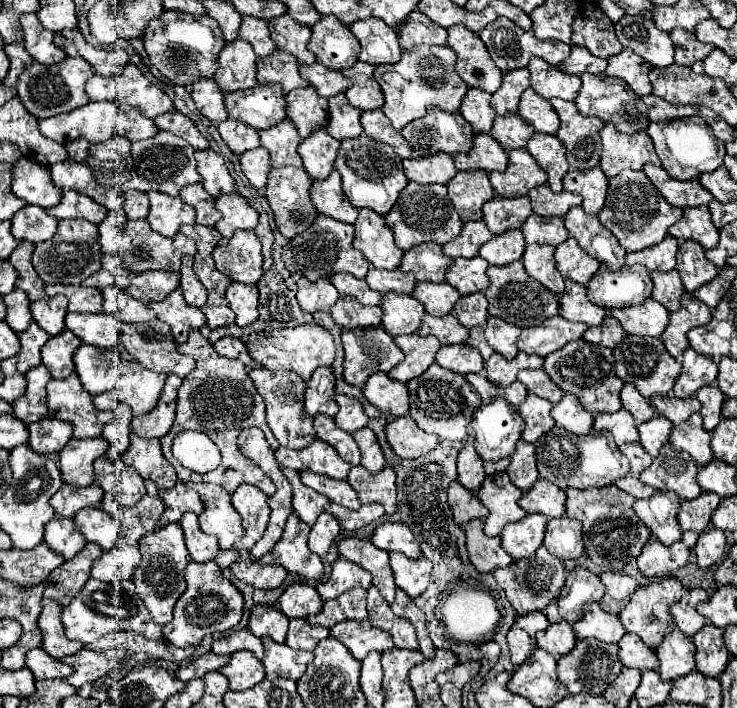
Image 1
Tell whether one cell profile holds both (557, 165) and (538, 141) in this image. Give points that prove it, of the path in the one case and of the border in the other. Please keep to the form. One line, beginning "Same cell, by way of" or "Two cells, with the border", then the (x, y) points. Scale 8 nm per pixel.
Same cell, by way of (545, 154)

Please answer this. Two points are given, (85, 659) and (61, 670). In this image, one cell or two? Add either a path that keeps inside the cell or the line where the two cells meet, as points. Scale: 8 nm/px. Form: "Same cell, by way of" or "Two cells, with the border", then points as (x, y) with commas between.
Two cells, with the border (61, 660), (63, 663), (71, 665), (71, 667), (73, 667), (74, 669), (73, 674), (69, 675), (69, 677), (67, 677), (66, 679)

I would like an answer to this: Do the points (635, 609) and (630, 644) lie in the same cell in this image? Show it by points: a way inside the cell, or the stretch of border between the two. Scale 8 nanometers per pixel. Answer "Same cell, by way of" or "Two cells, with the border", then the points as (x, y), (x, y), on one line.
Two cells, with the border (626, 632), (639, 635), (639, 637), (641, 637), (641, 639), (649, 647), (651, 647), (651, 649), (655, 650)

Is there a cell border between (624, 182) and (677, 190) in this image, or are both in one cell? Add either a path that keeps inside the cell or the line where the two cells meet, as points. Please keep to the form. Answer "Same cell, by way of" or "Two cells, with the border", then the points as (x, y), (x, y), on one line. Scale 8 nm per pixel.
Two cells, with the border (642, 170), (651, 180), (651, 183), (659, 190), (659, 193), (671, 205), (680, 207), (682, 210)

